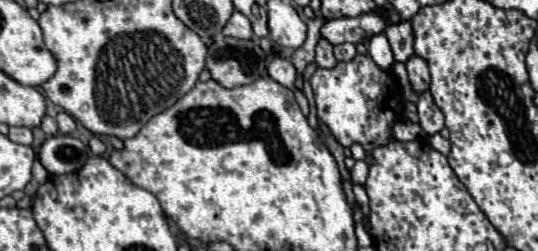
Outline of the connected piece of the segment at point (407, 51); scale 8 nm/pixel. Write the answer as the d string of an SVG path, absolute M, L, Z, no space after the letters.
M400 21L398 25L388 25L386 27L386 37L390 41L394 59L398 63L406 63L414 55L414 33L410 27L410 21Z

